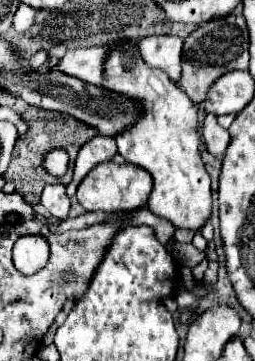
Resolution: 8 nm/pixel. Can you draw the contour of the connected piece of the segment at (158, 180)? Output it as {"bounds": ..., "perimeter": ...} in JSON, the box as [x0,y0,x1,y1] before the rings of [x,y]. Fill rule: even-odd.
{"bounds":[103,40,211,232],"perimeter":[[[129,40],[117,42],[105,62],[103,86],[143,104],[143,116],[137,124],[115,136],[119,154],[153,176],[153,192],[147,200],[147,208],[155,216],[167,218],[175,228],[199,232],[211,218],[211,180],[199,156],[201,136],[195,130],[197,106],[165,72],[145,66],[135,48],[137,46]]]}

